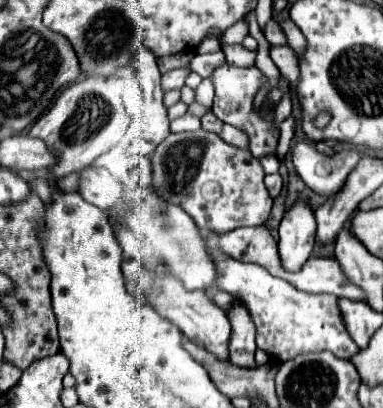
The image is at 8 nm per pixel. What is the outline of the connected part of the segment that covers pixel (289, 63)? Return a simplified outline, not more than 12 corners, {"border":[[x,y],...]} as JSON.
{"border":[[271,45],[273,63],[291,85],[299,67],[289,45]]}

